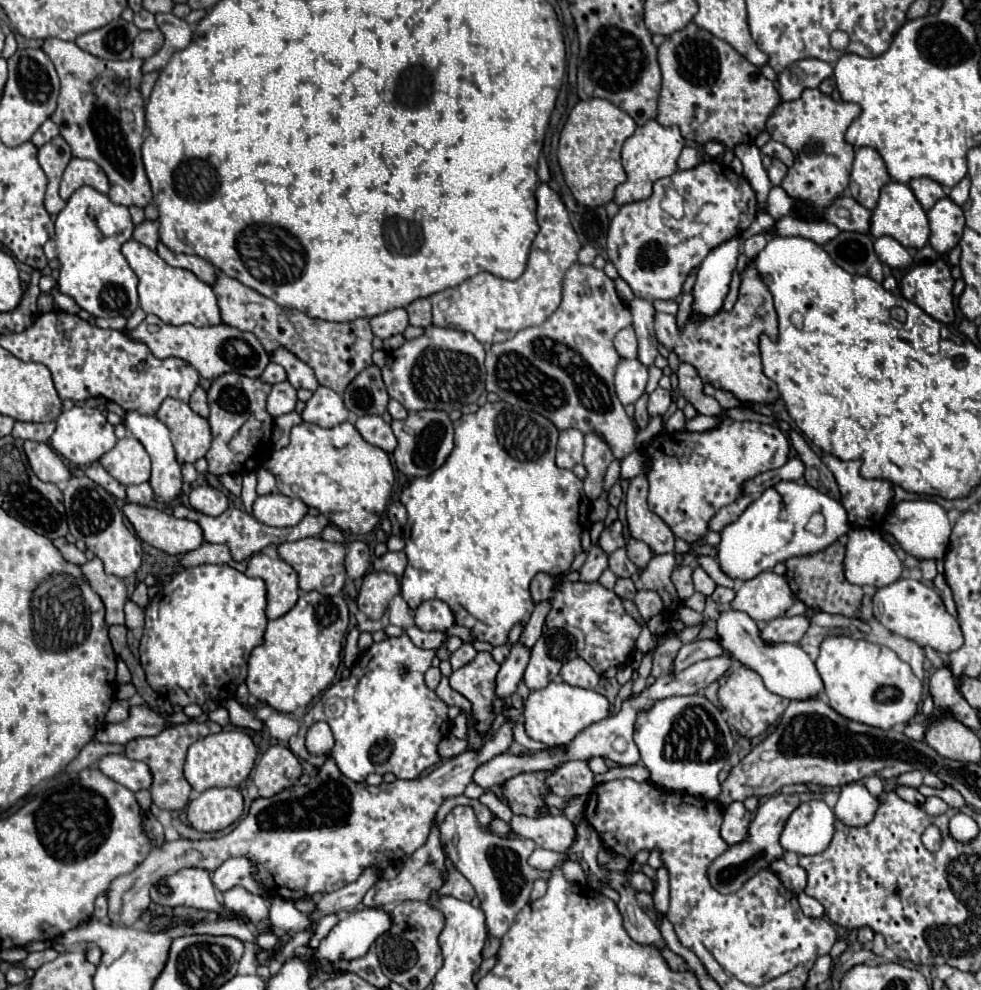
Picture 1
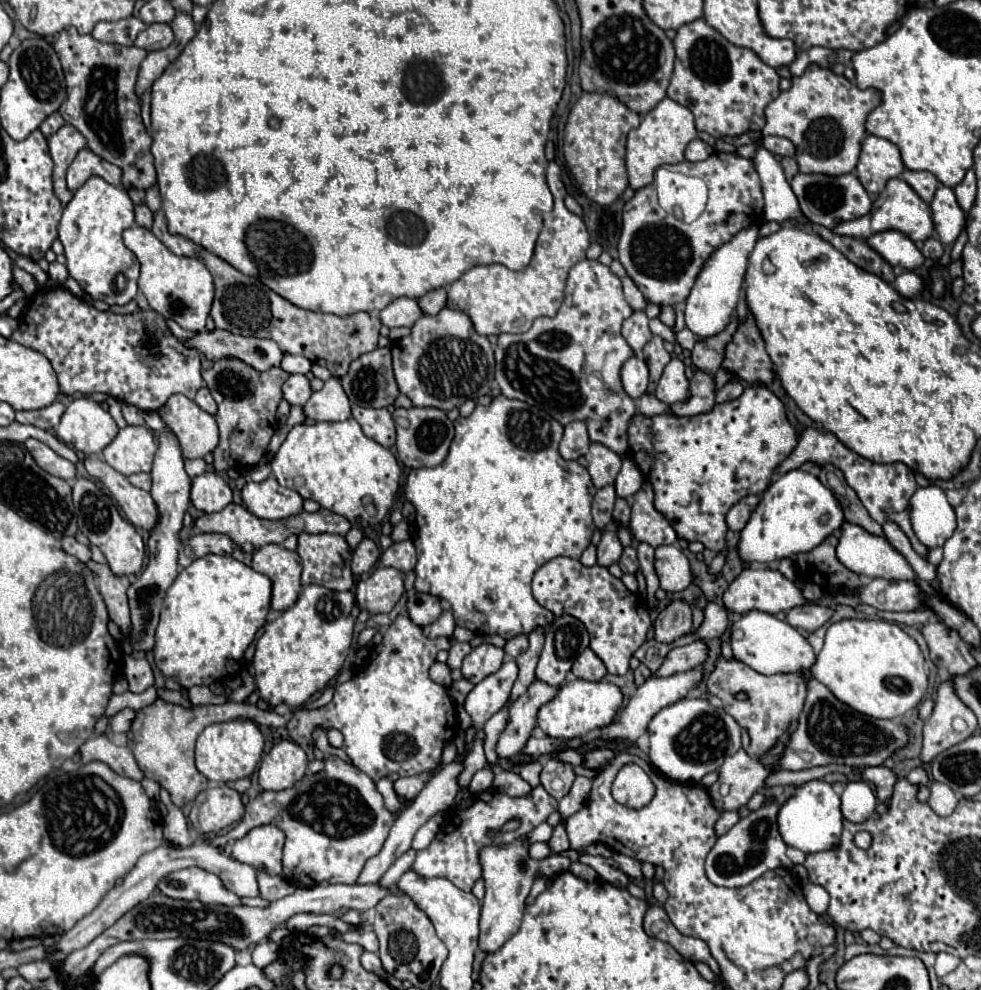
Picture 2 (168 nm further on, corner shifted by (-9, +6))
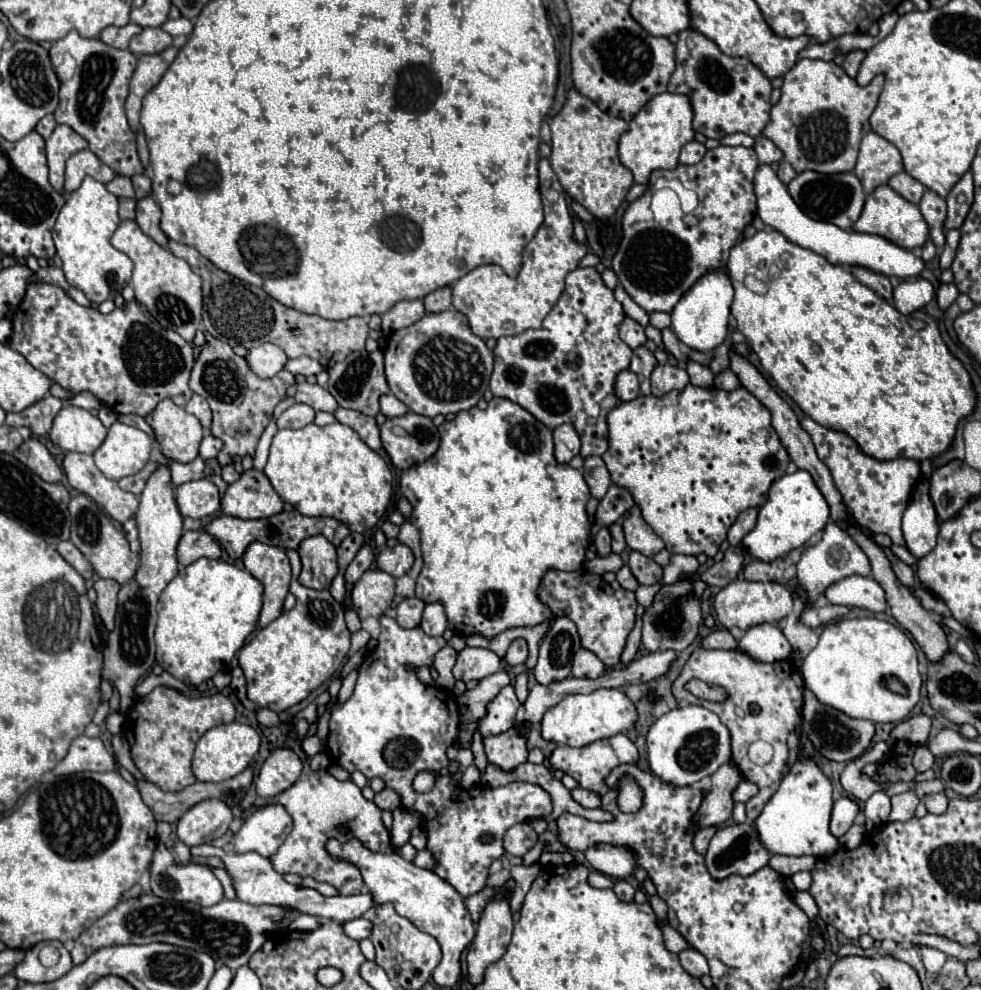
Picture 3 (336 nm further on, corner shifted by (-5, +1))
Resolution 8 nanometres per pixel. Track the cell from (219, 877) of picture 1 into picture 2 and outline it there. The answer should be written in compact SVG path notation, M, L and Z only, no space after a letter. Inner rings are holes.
M261 825L249 831L243 839L233 843L231 857L253 869L269 869L273 875L281 875L281 851L285 835L275 825Z

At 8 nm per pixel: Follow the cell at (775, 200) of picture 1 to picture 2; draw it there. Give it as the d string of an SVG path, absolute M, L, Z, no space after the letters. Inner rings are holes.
M797 173L791 179L791 189L799 201L801 213L811 221L819 223L827 229L833 229L839 221L851 221L853 217L863 217L869 213L873 201L869 193L863 189L859 179L853 173L841 175L841 177L829 177L829 175L805 175Z

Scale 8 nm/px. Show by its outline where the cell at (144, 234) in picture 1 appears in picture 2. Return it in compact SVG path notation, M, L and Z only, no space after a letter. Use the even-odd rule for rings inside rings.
M137 205L135 207L135 223L145 227L145 229L151 229L151 225L153 225L153 211L147 205Z

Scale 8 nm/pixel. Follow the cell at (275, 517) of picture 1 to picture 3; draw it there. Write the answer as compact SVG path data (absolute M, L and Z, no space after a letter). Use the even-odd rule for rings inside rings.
M255 468L241 472L239 480L229 484L227 492L221 498L221 514L233 514L235 518L267 518L281 512L283 512L283 502L279 494L273 490L269 478L265 478L265 474Z

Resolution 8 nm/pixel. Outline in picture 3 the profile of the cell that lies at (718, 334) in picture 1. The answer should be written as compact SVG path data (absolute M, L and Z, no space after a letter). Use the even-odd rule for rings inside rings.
M651 312L649 314L649 318L651 318L651 326L655 326L657 330L663 330L663 328L667 328L667 326L671 326L671 316L667 314L667 312Z

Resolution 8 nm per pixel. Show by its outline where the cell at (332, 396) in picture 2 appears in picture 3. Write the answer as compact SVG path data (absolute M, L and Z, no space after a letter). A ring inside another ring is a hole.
M293 404L279 418L281 418L281 428L305 428L315 420L315 410L307 404Z

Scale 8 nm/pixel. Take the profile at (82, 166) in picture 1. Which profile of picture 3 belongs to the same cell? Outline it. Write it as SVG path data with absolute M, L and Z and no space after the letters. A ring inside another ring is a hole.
M81 150L75 152L69 160L67 160L67 168L65 168L65 192L73 192L81 186L85 176L93 176L95 180L107 184L109 180L115 178L115 172L103 164L91 150Z

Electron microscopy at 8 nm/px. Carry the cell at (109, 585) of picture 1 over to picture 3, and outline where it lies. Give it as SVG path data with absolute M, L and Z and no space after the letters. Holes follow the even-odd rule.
M97 580L95 582L95 592L97 592L97 610L99 616L105 624L107 630L113 630L113 620L115 620L115 610L117 610L117 592L119 584L115 580Z

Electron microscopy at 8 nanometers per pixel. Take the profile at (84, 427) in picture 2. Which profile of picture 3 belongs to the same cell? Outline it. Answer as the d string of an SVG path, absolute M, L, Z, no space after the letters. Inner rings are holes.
M63 406L53 420L49 438L65 452L93 454L105 440L107 428L97 416L77 406Z

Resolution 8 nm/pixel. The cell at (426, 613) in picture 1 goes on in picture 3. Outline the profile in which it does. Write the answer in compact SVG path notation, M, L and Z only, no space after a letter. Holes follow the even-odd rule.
M405 598L399 606L397 606L397 624L401 628L415 628L421 622L421 614L423 614L423 602L419 598Z

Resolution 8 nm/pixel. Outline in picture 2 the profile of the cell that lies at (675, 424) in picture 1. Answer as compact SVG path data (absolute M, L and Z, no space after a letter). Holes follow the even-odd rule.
M647 393L637 401L637 409L639 409L639 413L641 413L641 415L645 415L645 417L672 413L668 405L659 401L654 394L649 395Z

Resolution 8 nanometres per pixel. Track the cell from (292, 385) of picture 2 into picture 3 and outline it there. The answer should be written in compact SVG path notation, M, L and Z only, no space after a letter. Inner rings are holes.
M299 384L297 386L297 394L295 394L295 400L301 402L301 404L307 404L311 406L313 410L325 410L325 412L335 412L339 406L337 406L337 400L329 394L327 388L319 386L319 384Z

